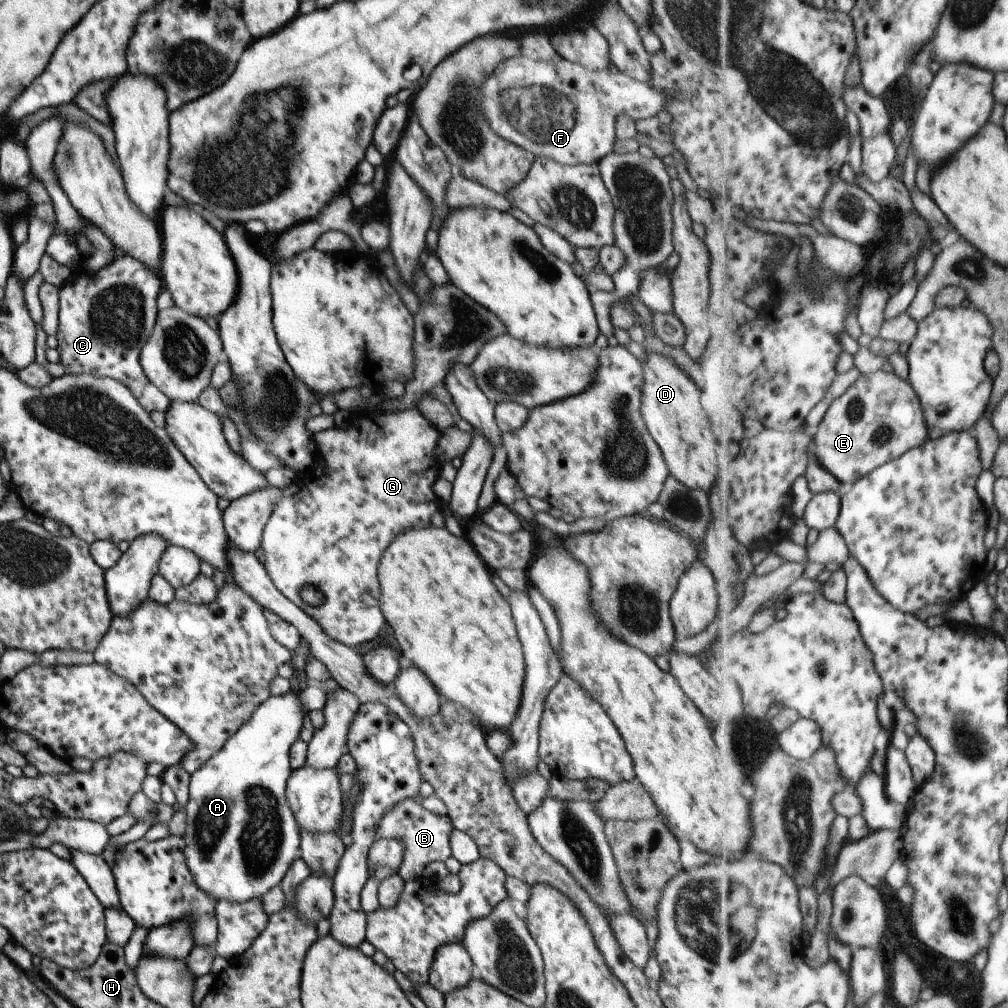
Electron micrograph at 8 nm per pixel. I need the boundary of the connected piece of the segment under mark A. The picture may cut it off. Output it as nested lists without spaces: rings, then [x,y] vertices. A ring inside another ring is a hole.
[[[286,692],[284,696],[270,696],[256,709],[256,712],[252,715],[250,720],[247,720],[237,731],[233,734],[228,742],[217,752],[204,766],[201,766],[191,774],[191,781],[189,784],[189,799],[186,803],[185,809],[186,818],[186,831],[184,832],[184,840],[186,840],[186,850],[183,852],[186,854],[186,864],[188,864],[188,870],[194,878],[194,884],[208,896],[212,896],[214,900],[228,900],[228,902],[248,902],[248,900],[254,900],[254,898],[262,899],[262,896],[266,894],[273,886],[280,885],[288,868],[292,866],[292,862],[299,857],[300,845],[301,845],[301,832],[298,828],[298,822],[290,810],[290,804],[286,800],[286,782],[290,778],[290,774],[293,768],[290,766],[289,752],[292,748],[292,744],[296,740],[300,739],[300,730],[304,726],[304,719],[307,717],[304,712],[306,708],[300,702],[301,692]]]

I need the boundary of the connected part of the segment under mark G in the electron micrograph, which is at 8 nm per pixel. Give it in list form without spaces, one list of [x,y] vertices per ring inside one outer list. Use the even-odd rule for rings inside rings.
[[[417,408],[388,412],[388,414],[384,413],[383,415],[372,414],[370,412],[357,414],[353,416],[351,425],[348,426],[348,428],[331,427],[316,433],[314,440],[316,440],[318,459],[309,470],[297,472],[297,477],[294,481],[282,490],[282,498],[276,502],[274,512],[272,512],[268,524],[264,527],[261,547],[262,550],[264,550],[264,558],[266,559],[263,564],[266,572],[268,572],[268,576],[270,576],[272,582],[274,582],[274,586],[276,586],[286,598],[296,603],[298,608],[301,608],[306,614],[316,620],[332,640],[338,640],[338,642],[350,646],[352,650],[358,651],[358,648],[360,648],[362,644],[376,640],[378,634],[380,634],[380,630],[386,626],[386,620],[384,620],[384,614],[382,614],[382,609],[380,608],[380,582],[378,582],[378,564],[380,560],[382,560],[384,550],[388,548],[388,544],[390,544],[398,534],[406,532],[410,526],[428,528],[428,526],[431,525],[432,514],[438,510],[438,502],[436,502],[437,496],[432,488],[436,479],[440,477],[439,471],[441,470],[440,461],[434,458],[434,450],[436,450],[438,438],[440,438],[440,431],[438,431],[428,419],[424,418]],[[306,586],[314,586],[315,590],[322,594],[322,604],[312,606],[302,599],[300,592],[305,589]]]

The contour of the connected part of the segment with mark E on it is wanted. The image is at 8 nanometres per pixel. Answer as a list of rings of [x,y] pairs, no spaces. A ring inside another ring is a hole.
[[[883,369],[862,376],[836,400],[813,435],[820,464],[847,488],[931,439],[924,406],[912,382]]]

